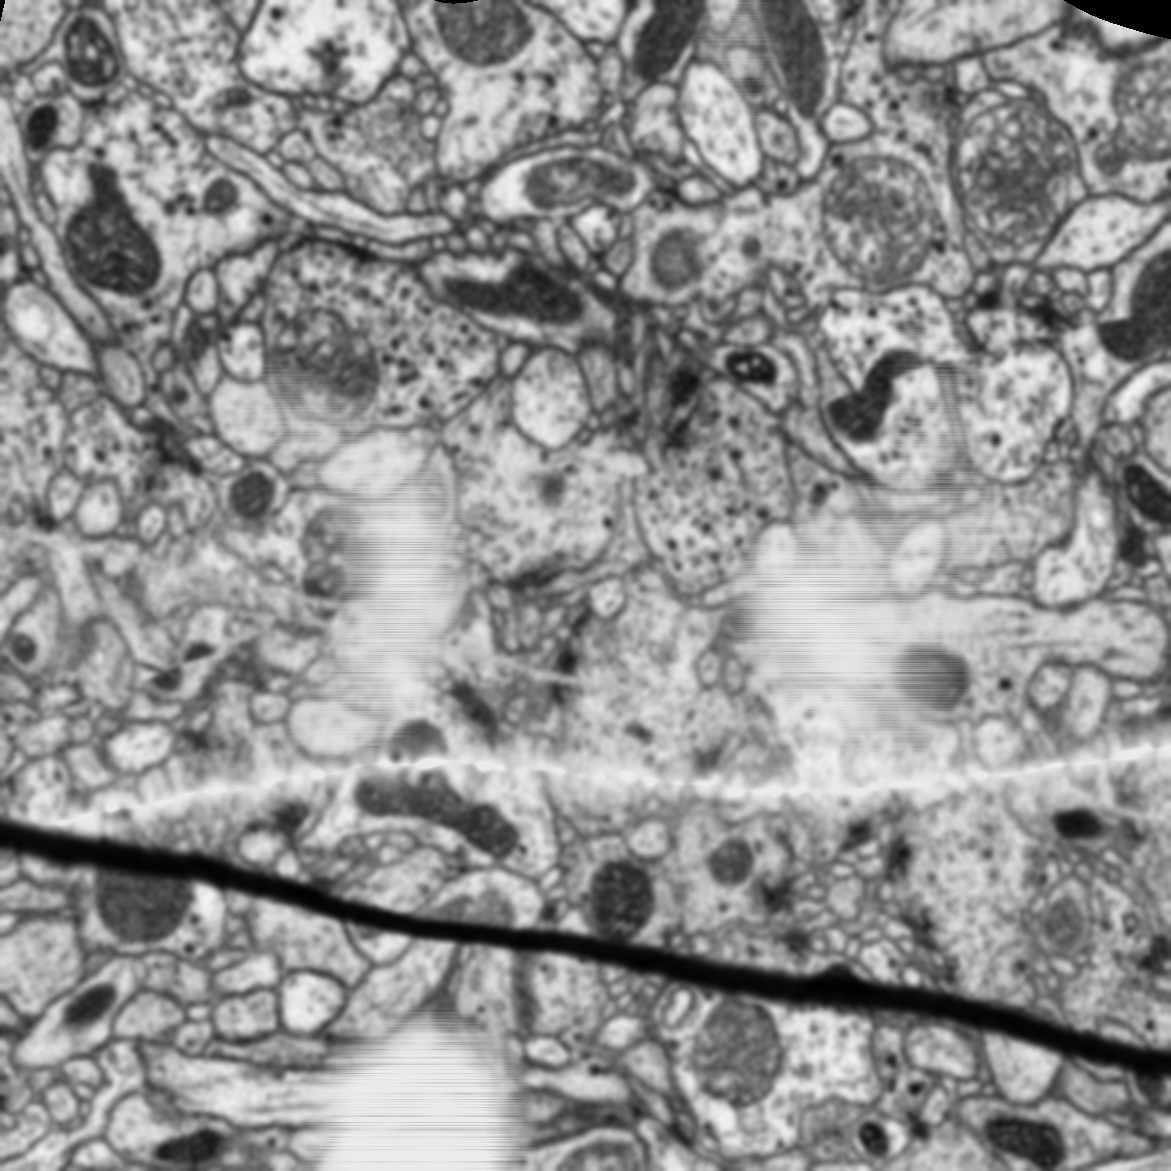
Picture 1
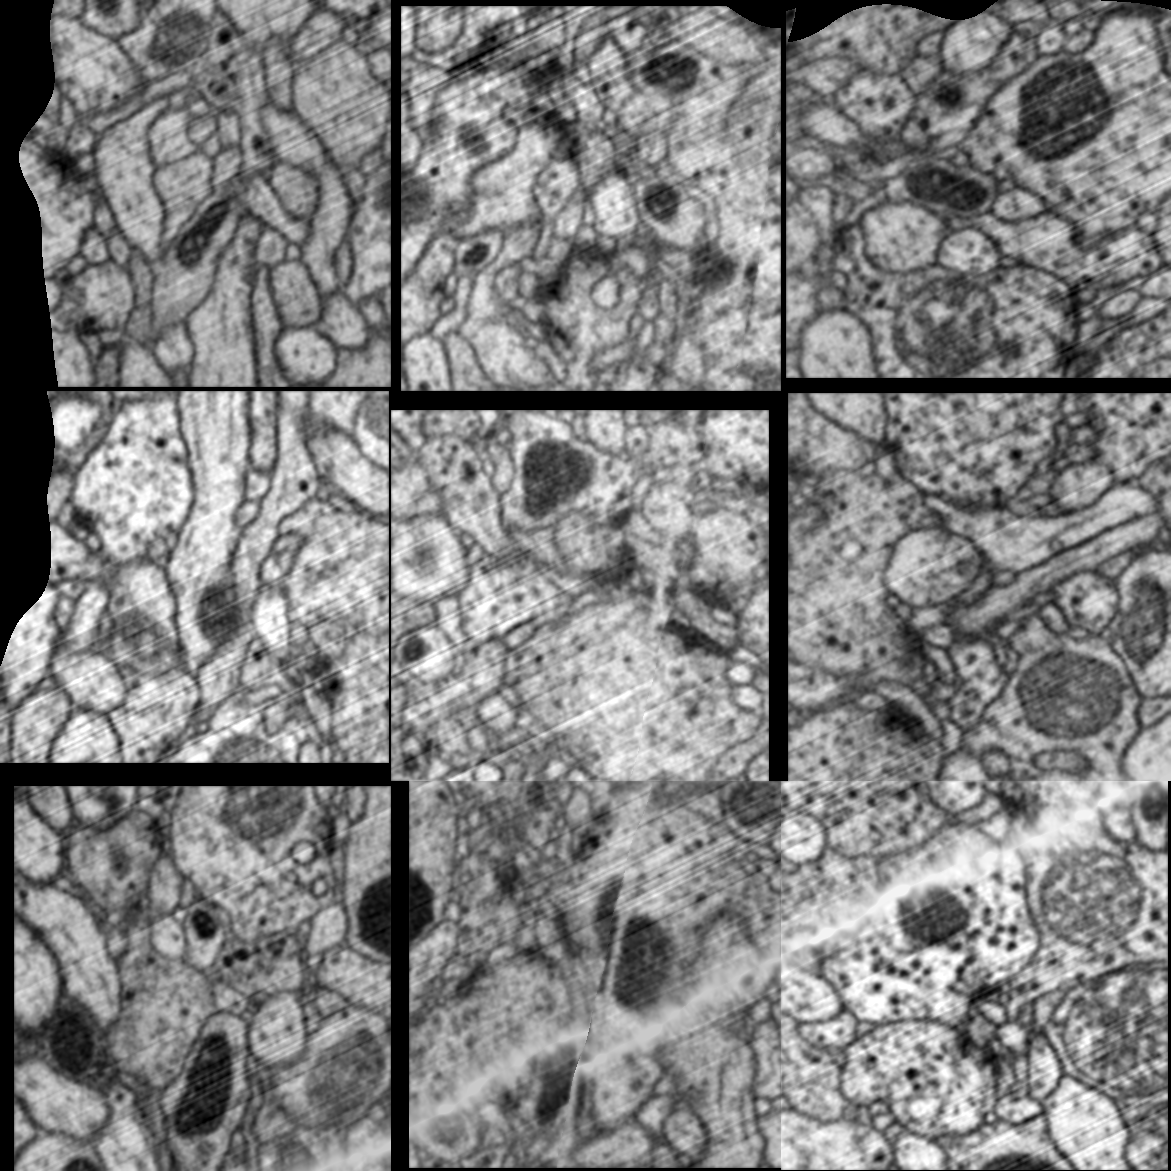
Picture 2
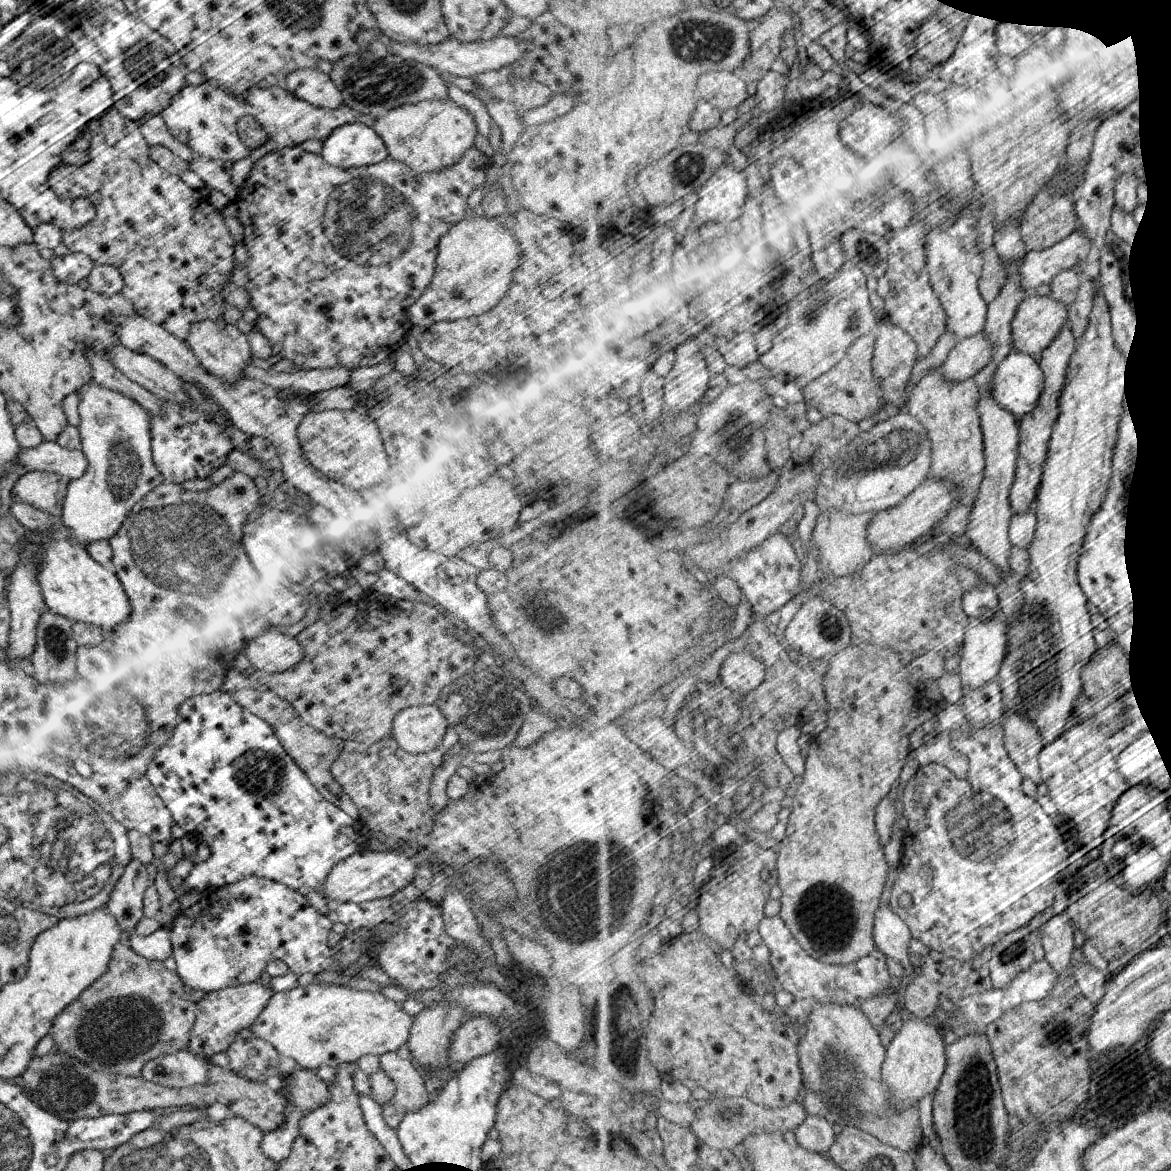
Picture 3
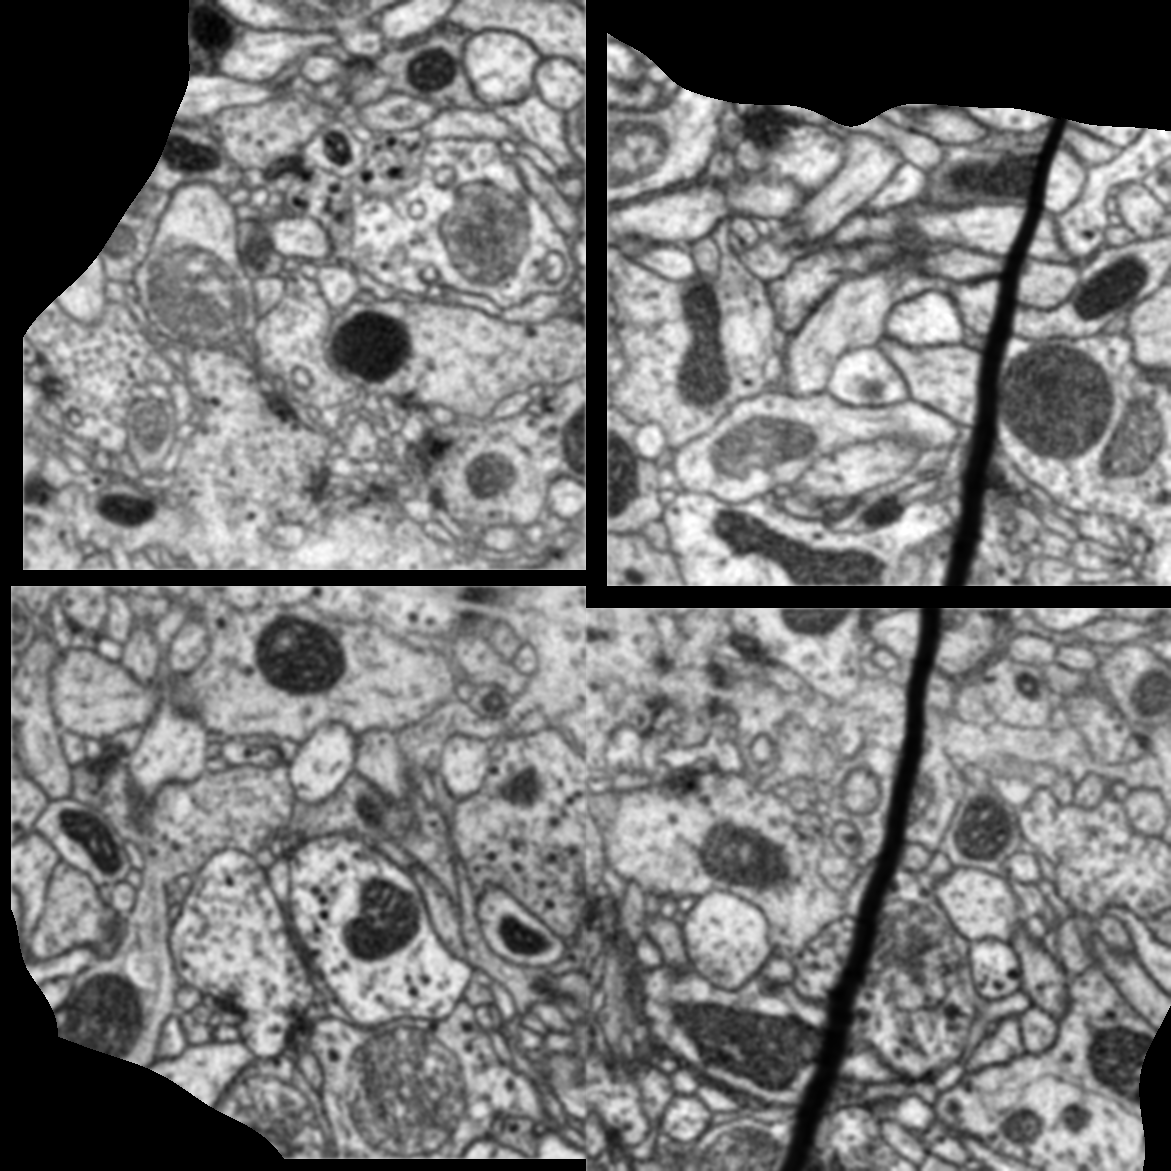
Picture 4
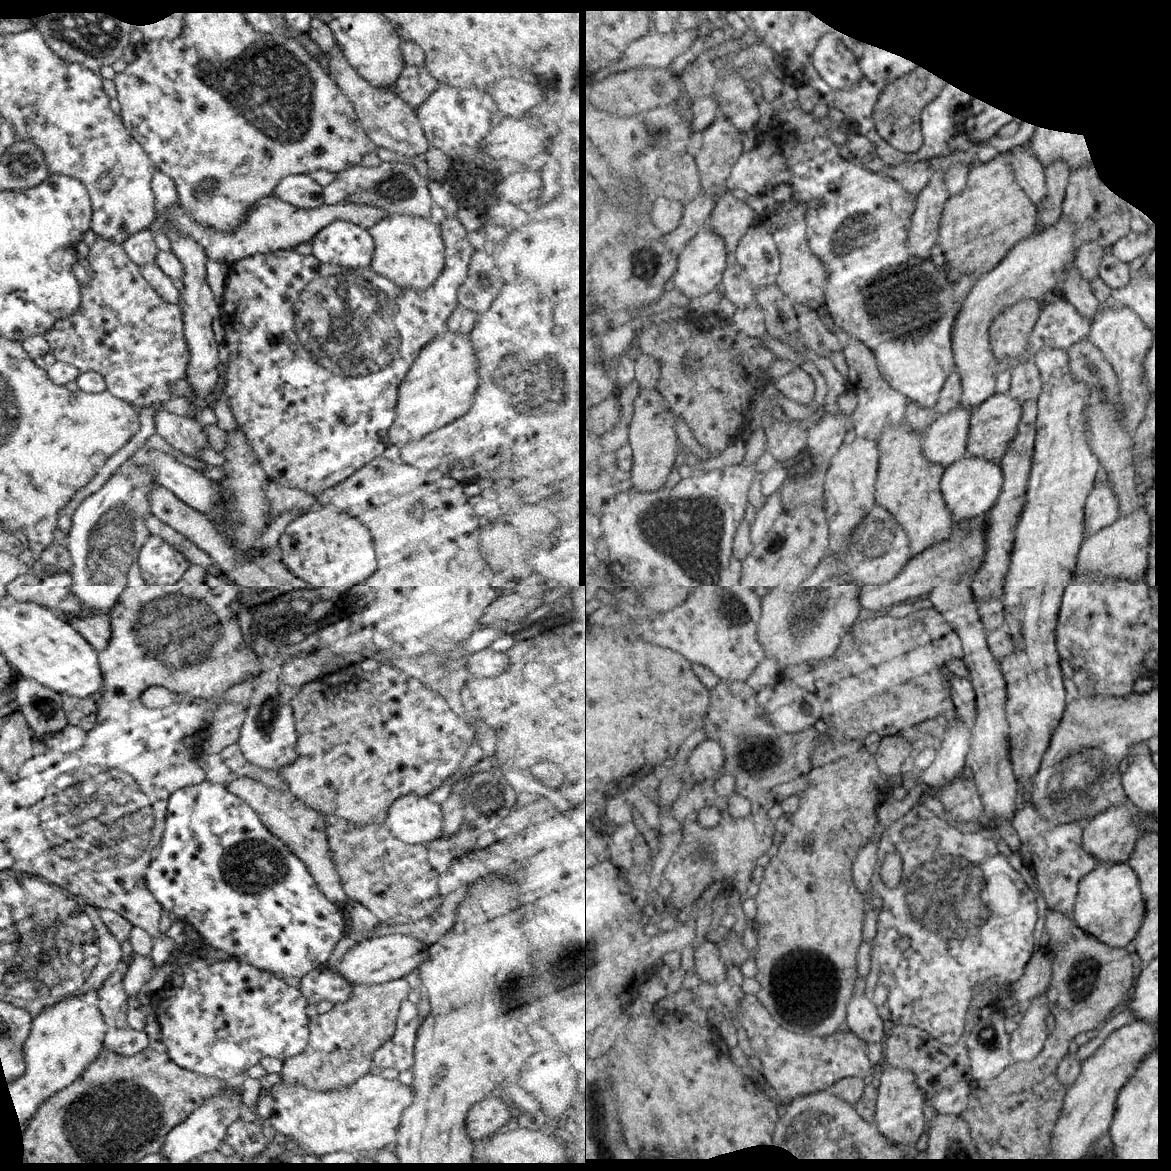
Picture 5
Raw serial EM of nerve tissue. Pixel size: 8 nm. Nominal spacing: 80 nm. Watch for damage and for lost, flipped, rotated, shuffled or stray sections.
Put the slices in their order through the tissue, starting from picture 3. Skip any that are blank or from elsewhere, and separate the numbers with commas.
3, 2, 5, 1, 4

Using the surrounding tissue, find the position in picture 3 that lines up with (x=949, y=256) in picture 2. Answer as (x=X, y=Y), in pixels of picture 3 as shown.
(x=379, y=153)

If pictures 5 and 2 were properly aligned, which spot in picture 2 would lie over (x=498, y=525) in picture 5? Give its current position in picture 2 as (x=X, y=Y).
(x=747, y=533)

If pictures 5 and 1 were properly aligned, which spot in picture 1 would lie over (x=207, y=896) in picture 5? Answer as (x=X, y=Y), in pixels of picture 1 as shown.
(x=932, y=343)

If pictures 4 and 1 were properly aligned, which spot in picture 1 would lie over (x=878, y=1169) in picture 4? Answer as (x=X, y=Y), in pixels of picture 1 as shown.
(x=360, y=153)

